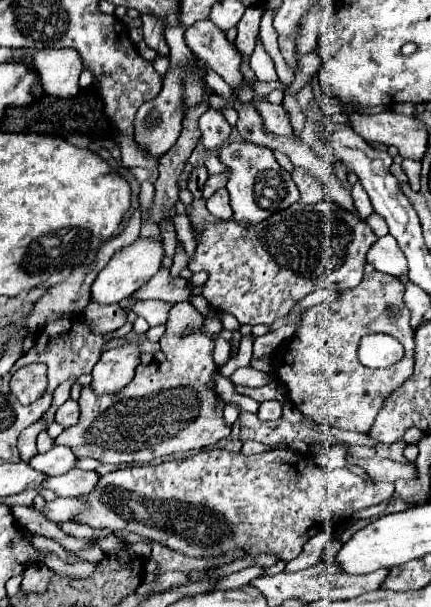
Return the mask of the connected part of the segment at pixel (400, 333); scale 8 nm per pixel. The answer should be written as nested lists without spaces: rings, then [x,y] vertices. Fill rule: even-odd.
[[[373,270],[363,276],[359,286],[339,292],[337,300],[321,302],[301,312],[301,324],[283,348],[277,376],[287,388],[289,402],[303,416],[341,430],[371,430],[387,396],[411,378],[415,364],[415,330],[411,328],[411,312],[403,302],[403,292],[405,286],[399,278]],[[377,332],[395,336],[405,348],[405,356],[385,370],[359,362],[361,338]]]

